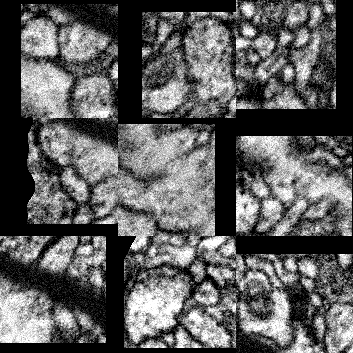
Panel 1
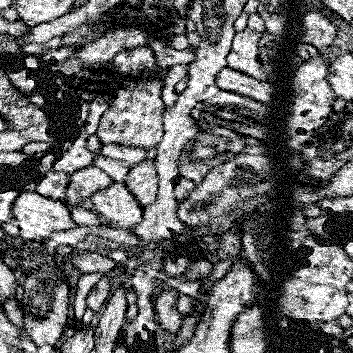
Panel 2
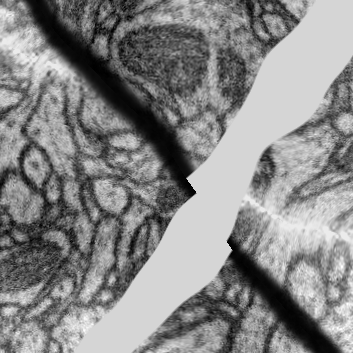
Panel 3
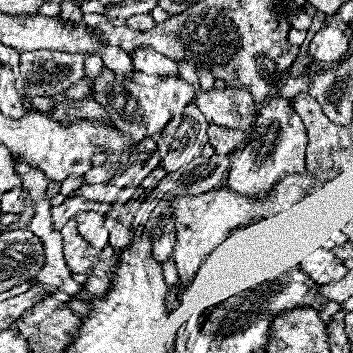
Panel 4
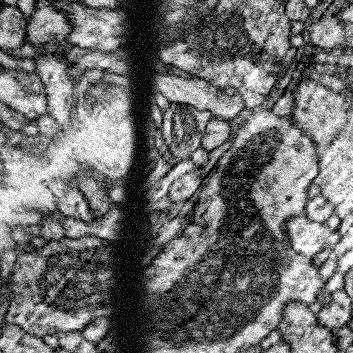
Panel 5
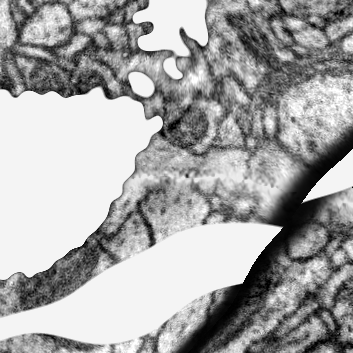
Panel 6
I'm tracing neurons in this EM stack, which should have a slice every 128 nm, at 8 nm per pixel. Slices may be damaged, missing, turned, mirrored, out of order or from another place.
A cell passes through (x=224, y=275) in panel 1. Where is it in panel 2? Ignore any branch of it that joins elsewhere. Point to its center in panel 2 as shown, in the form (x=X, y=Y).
(x=85, y=182)

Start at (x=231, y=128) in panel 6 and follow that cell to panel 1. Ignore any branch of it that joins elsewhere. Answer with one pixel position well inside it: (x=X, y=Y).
(x=80, y=42)

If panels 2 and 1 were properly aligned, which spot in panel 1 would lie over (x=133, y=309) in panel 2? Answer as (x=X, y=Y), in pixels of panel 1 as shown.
(x=247, y=60)

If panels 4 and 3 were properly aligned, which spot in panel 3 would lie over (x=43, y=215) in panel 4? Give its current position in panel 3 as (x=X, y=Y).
(x=75, y=189)

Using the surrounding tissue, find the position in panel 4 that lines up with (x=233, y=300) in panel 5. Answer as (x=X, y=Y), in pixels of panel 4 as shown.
(x=245, y=312)

